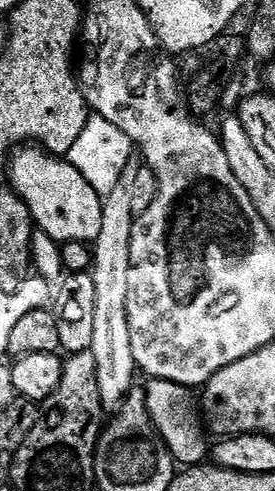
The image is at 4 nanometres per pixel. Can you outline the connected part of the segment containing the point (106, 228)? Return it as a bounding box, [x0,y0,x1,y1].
[90,159,141,413]

